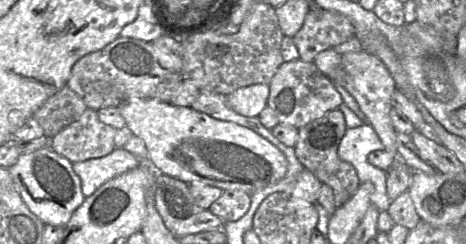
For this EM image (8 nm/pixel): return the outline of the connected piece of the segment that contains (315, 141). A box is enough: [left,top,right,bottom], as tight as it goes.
[294,108,360,208]

